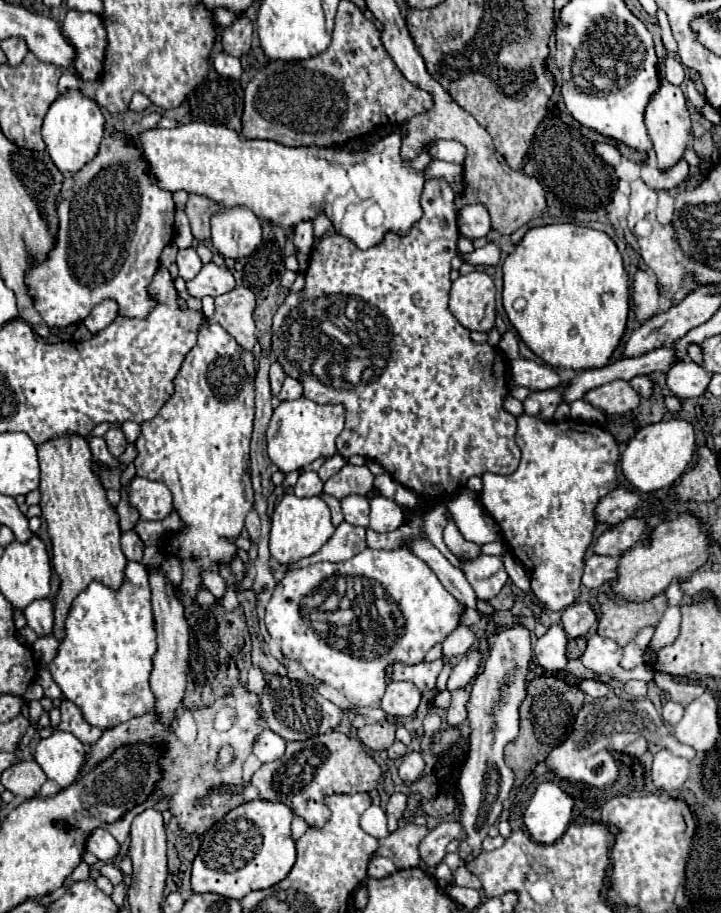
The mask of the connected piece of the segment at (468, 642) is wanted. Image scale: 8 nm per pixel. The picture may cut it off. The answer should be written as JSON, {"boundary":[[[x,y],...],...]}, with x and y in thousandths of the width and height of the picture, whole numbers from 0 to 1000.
{"boundary":[[[638,685],[638,689],[632,689],[630,693],[624,693],[616,700],[616,704],[613,704],[613,720],[627,722],[627,720],[635,720],[635,717],[644,717],[644,715],[649,715],[657,709],[660,702],[663,702],[660,693],[652,687]]]}

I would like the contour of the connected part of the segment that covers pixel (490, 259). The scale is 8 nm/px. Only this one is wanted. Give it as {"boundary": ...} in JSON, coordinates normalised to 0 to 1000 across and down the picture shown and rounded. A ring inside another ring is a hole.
{"boundary":[[[674,266],[666,273],[657,273],[655,277],[641,277],[641,286],[652,290],[691,290],[693,286],[693,273],[685,266]]]}

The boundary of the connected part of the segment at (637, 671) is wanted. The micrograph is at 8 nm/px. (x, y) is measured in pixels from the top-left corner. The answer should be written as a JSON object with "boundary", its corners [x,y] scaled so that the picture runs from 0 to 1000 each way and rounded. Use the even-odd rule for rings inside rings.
{"boundary":[[[821,696],[816,700],[816,709],[804,720],[810,731],[821,733],[827,739],[843,739],[849,744],[863,746],[864,749],[877,744],[897,747],[906,743],[907,735],[895,726],[886,728],[886,732],[881,732],[878,738],[874,738],[860,731],[860,722],[863,722],[863,709],[854,706],[849,700],[840,700],[832,696]]]}

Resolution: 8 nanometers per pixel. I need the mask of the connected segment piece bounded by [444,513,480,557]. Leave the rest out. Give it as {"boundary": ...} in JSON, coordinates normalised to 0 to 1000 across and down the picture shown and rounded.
{"boundary":[[[621,562],[619,566],[621,566],[621,573],[619,573],[619,579],[616,579],[616,595],[621,597],[621,601],[627,606],[649,606],[649,610],[655,610],[655,606],[666,606],[663,597],[655,597],[652,593],[644,593],[641,584],[635,582],[635,577],[627,571],[627,564]]]}

